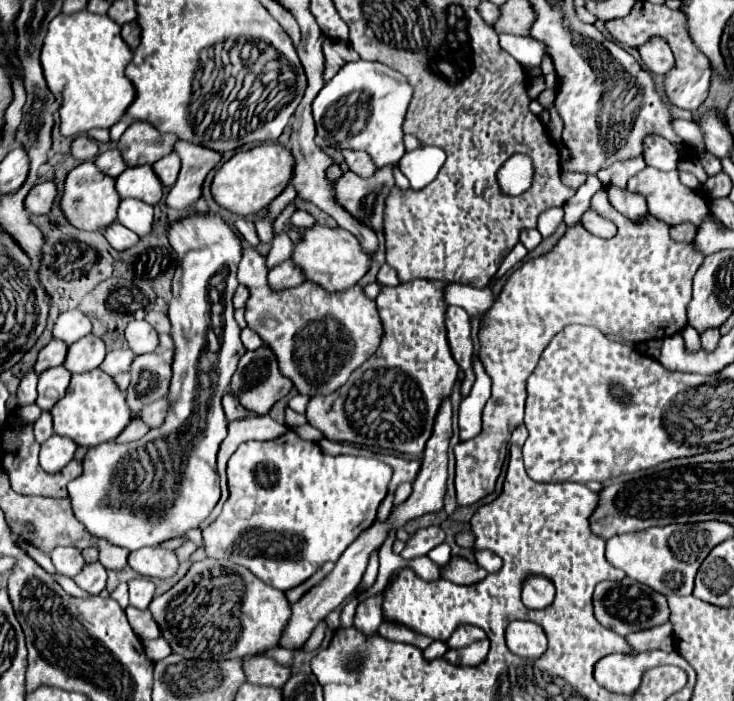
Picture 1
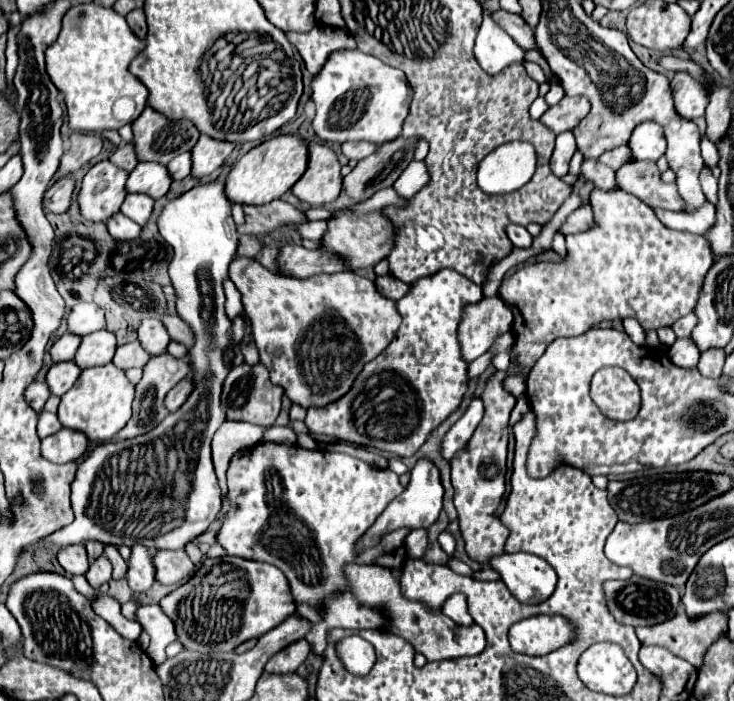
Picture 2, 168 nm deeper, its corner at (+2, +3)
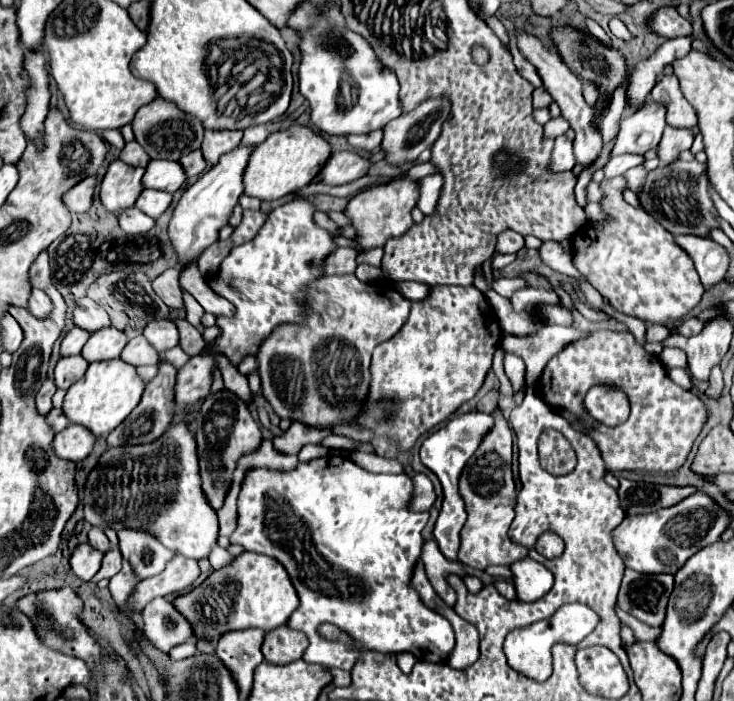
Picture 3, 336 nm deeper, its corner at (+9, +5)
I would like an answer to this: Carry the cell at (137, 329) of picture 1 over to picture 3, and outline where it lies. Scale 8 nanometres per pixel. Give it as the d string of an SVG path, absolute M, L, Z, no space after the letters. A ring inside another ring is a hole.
M153 319L153 323L149 323L149 327L145 327L143 335L145 335L145 339L149 339L149 343L159 353L163 353L163 351L167 351L179 343L177 327L169 319Z

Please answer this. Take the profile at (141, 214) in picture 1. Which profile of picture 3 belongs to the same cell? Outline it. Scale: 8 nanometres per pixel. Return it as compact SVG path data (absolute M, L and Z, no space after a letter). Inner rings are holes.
M145 189L141 191L141 195L137 197L135 207L139 211L143 211L145 215L157 219L171 203L171 193L167 191L157 191L157 189Z

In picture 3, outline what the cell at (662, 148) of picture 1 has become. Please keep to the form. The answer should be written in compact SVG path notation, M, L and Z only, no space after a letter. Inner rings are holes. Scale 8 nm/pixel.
M645 103L633 115L627 115L621 121L621 131L613 145L613 155L637 153L643 155L649 149L655 149L661 141L665 129L665 107L661 103Z

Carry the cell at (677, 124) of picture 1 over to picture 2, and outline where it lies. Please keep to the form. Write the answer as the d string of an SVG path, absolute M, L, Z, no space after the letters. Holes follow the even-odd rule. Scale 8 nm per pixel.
M704 165L699 177L701 189L706 197L706 200L716 205L718 180L713 177L709 167Z

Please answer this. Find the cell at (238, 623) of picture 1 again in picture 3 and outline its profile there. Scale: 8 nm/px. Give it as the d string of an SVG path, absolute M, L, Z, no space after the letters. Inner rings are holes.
M241 553L229 565L215 569L201 585L175 597L171 603L193 623L193 633L199 641L217 643L225 631L261 627L269 633L285 625L289 615L297 609L299 597L279 561L259 553Z

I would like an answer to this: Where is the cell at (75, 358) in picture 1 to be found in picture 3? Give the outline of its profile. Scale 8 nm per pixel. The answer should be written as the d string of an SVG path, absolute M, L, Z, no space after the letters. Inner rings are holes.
M105 327L99 331L93 331L85 343L85 349L81 349L81 355L85 361L107 361L119 357L121 349L125 347L127 339L125 335L115 327Z

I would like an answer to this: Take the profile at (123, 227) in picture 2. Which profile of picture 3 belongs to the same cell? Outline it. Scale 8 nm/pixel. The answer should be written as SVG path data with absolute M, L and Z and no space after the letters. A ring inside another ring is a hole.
M129 207L129 209L121 211L121 213L117 215L117 219L119 219L119 227L121 227L125 233L131 233L131 235L147 233L147 231L155 225L155 221L153 221L151 217L143 215L143 213L141 213L139 209L135 209L135 207Z

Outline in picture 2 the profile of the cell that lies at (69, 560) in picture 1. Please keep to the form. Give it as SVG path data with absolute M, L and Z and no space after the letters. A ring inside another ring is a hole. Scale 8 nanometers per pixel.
M82 543L68 545L68 547L60 549L58 561L70 575L86 575L86 571L90 569L90 561L88 561L86 549Z

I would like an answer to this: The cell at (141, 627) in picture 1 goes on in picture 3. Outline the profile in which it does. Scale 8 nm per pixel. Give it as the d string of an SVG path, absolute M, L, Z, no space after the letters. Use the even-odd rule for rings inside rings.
M157 597L141 611L143 635L163 653L193 637L191 625L175 611L169 599Z

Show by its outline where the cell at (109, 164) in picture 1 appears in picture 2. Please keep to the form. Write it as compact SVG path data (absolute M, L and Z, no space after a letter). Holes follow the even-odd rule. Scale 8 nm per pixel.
M124 143L120 145L114 155L110 157L110 161L114 165L120 165L120 169L124 171L132 171L136 165L138 165L138 157L136 157L136 151L134 151L134 145L132 143Z

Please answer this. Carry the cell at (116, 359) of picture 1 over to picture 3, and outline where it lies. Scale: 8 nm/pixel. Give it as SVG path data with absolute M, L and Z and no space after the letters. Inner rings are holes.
M137 335L137 339L131 339L125 349L121 351L119 359L131 365L157 365L159 363L159 353L147 343L143 335Z

